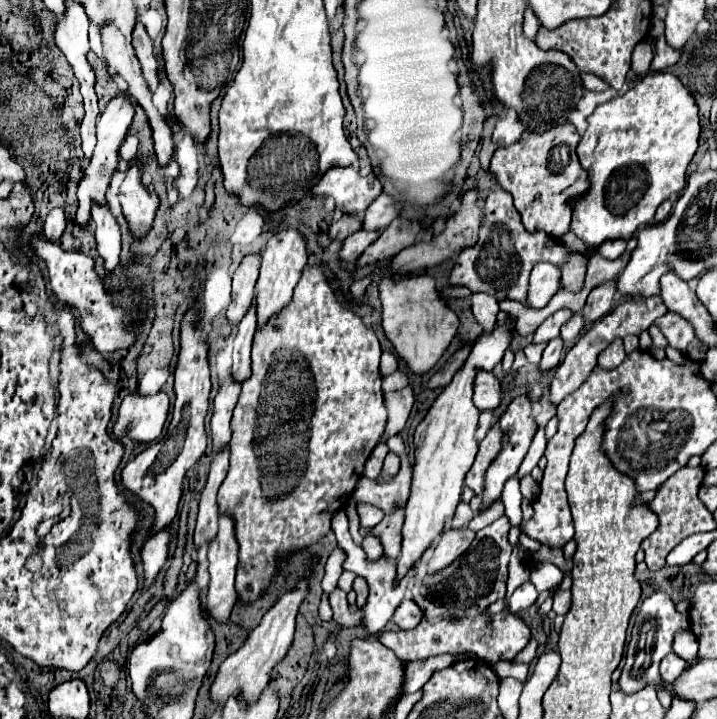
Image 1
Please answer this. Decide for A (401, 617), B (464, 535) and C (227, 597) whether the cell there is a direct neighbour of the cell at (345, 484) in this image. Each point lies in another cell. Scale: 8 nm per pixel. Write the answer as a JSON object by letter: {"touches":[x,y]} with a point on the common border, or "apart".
{"A":"apart","B":"apart","C":{"touches":[238,552]}}

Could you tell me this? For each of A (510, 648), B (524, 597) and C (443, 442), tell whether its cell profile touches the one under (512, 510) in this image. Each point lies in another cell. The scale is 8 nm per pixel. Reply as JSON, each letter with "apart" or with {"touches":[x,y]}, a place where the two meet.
{"A":{"touches":[508,520]},"B":"apart","C":"apart"}

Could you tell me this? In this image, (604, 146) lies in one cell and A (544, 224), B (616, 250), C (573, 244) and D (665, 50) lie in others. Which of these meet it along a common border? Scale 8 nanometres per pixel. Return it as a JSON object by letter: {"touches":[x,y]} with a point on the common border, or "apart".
{"A":{"touches":[587,178]},"B":{"touches":[611,240]},"C":{"touches":[582,241]},"D":{"touches":[659,71]}}

